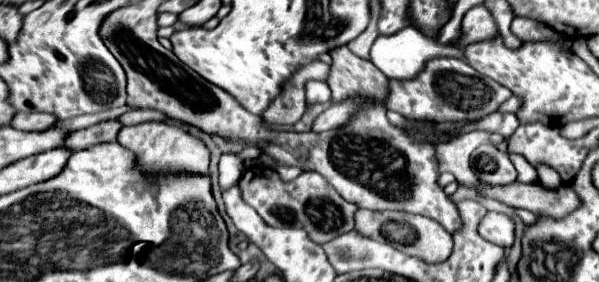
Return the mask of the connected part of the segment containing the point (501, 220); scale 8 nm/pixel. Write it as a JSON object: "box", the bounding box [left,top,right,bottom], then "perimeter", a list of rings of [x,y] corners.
{"box":[478,211,514,247],"perimeter":[[[488,211],[478,231],[486,241],[496,243],[500,247],[512,247],[514,243],[514,221],[504,213]]]}

